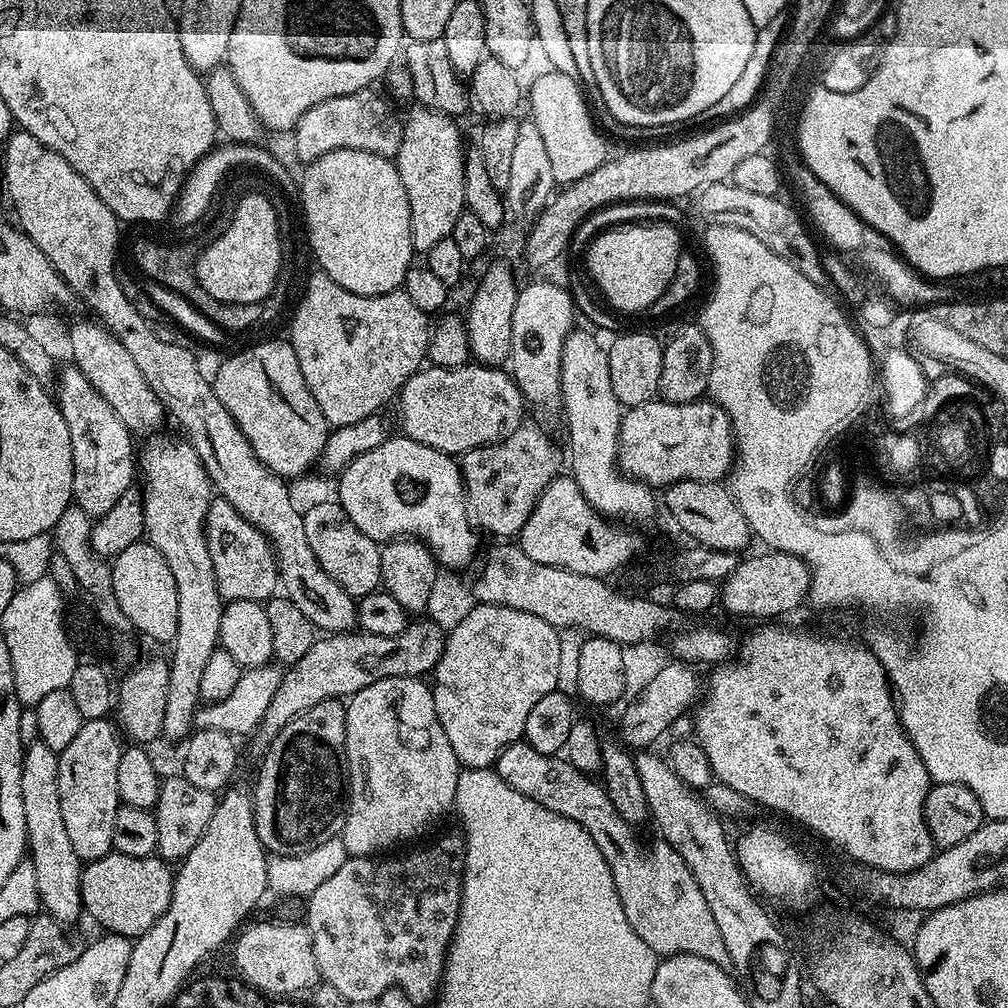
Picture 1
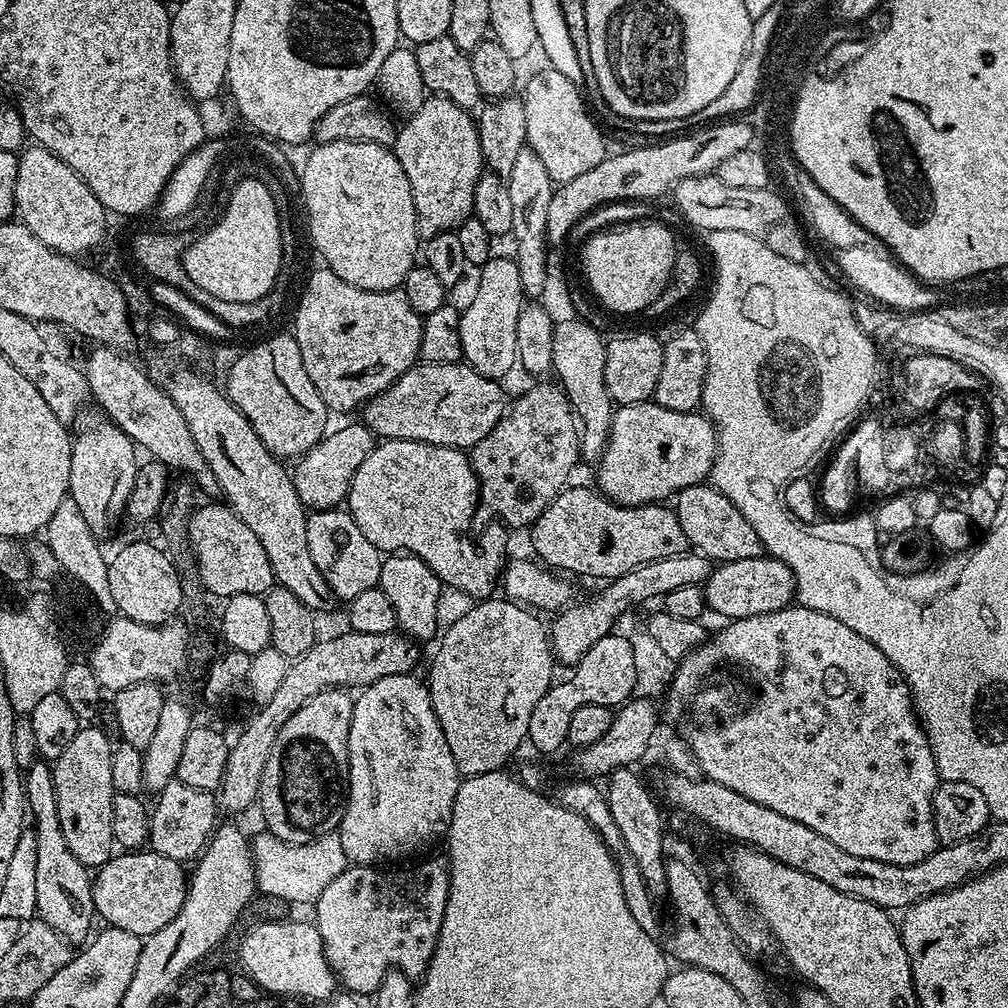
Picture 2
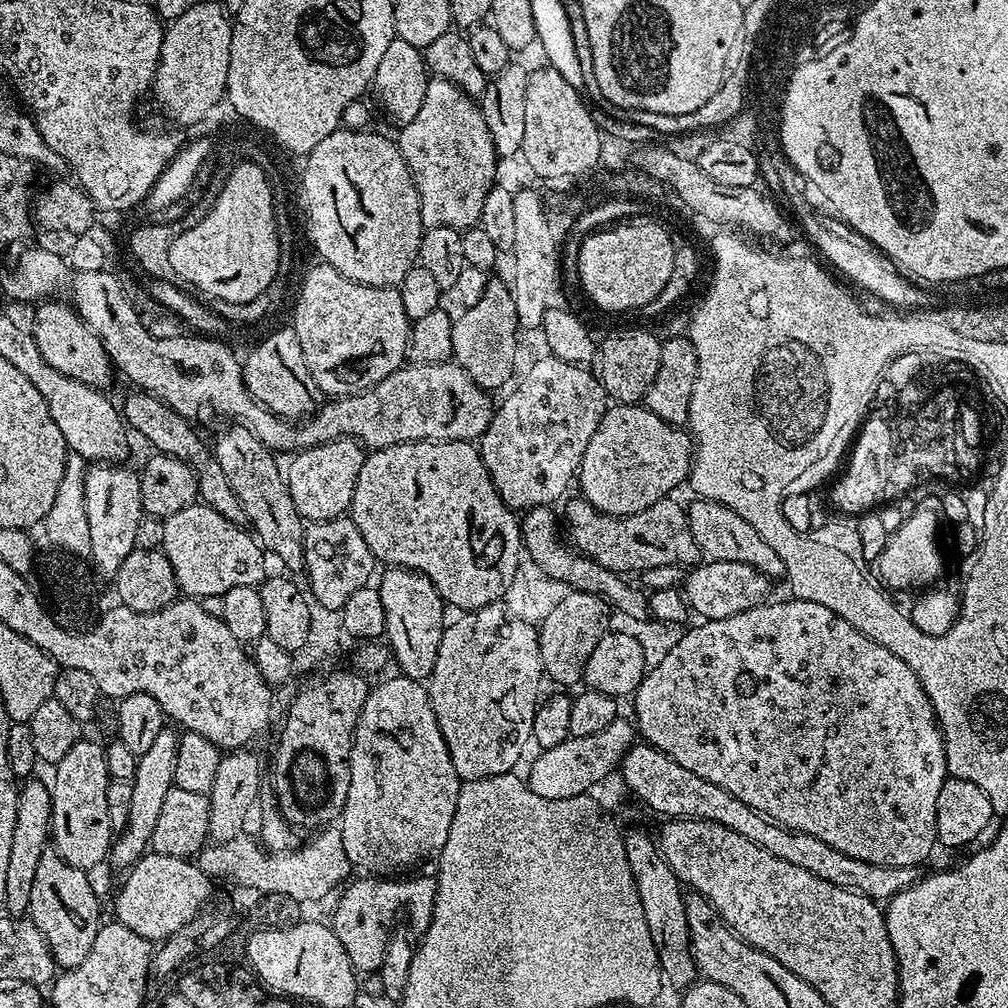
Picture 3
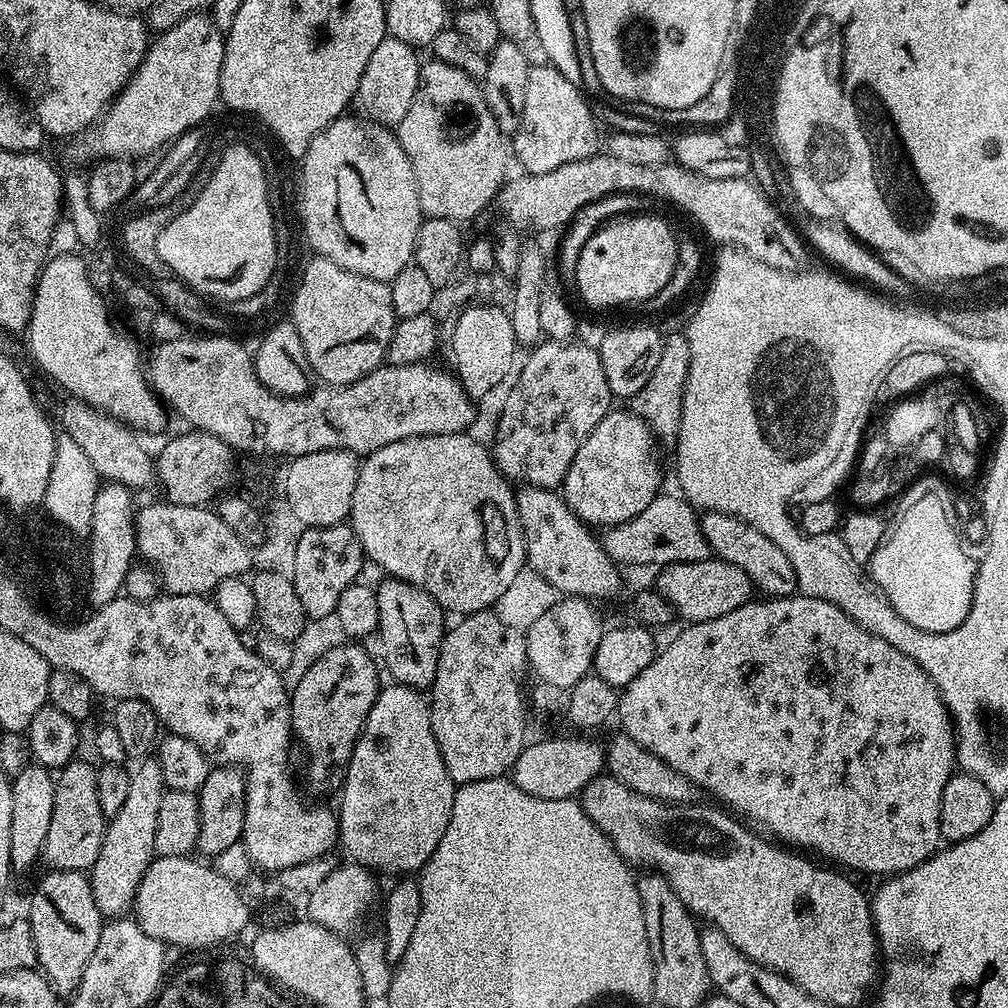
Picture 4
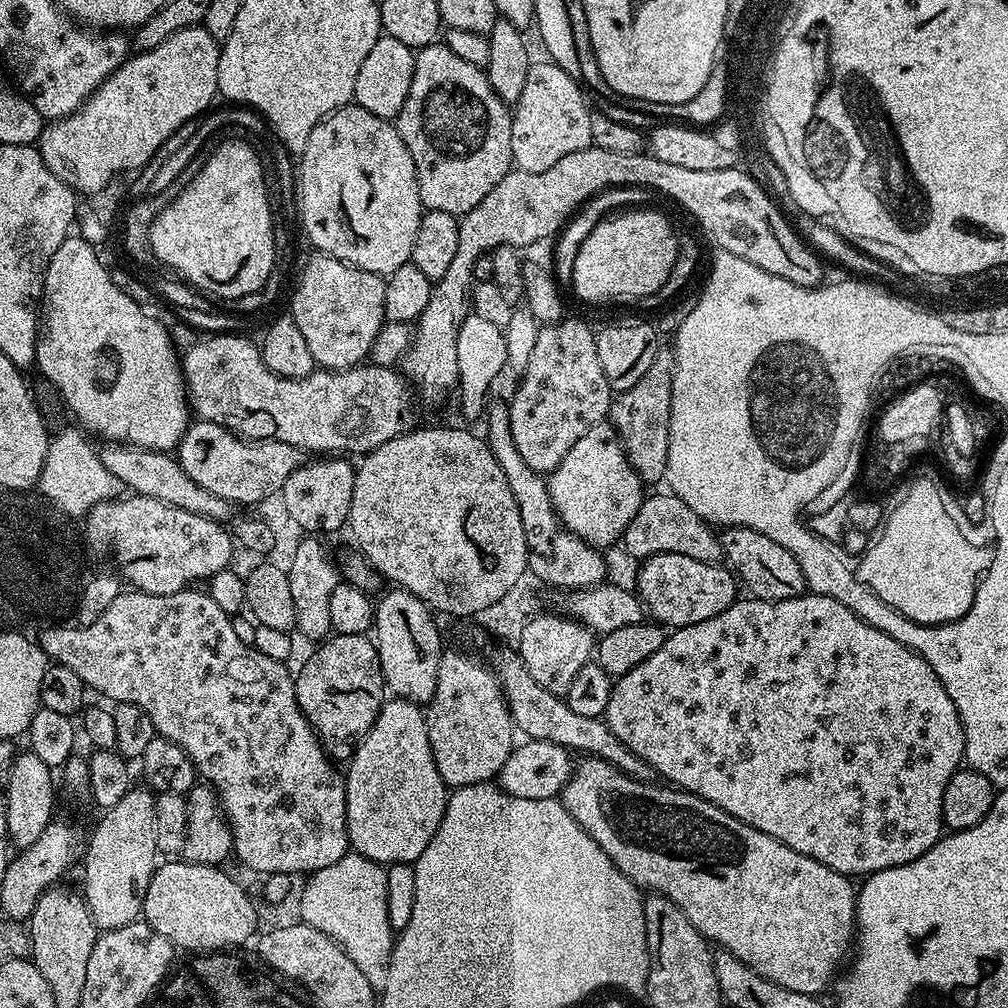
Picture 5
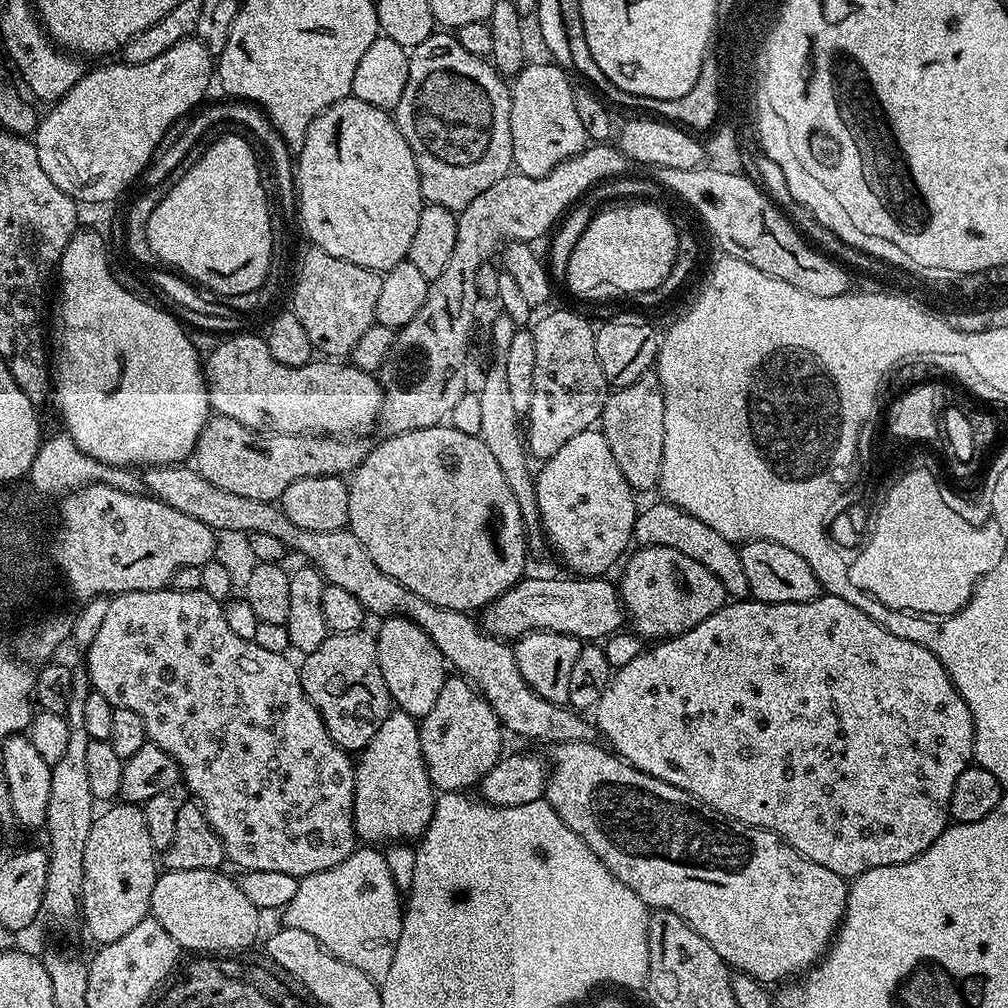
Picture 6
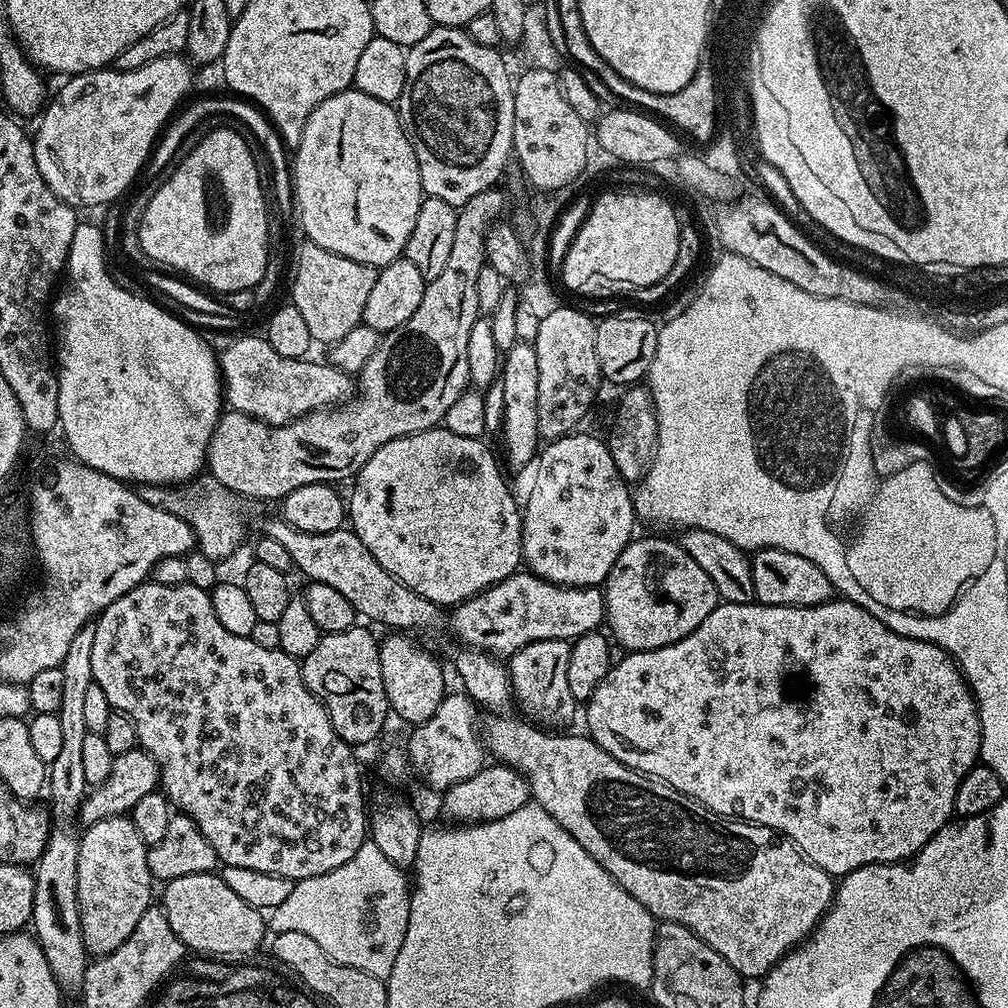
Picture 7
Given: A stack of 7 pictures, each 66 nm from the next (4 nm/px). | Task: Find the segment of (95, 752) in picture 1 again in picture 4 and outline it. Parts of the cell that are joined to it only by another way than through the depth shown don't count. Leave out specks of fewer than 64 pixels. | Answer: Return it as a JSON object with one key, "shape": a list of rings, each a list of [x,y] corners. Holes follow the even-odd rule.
{"shape":[[[83,758],[72,760],[65,768],[59,769],[58,775],[55,777],[56,793],[54,794],[54,814],[50,814],[50,830],[46,833],[46,842],[44,843],[43,863],[48,863],[47,867],[52,870],[70,870],[71,872],[84,872],[91,870],[94,862],[98,858],[98,850],[102,848],[104,841],[104,830],[106,827],[106,817],[102,814],[102,806],[98,806],[98,782],[96,781],[97,765],[87,764]]]}

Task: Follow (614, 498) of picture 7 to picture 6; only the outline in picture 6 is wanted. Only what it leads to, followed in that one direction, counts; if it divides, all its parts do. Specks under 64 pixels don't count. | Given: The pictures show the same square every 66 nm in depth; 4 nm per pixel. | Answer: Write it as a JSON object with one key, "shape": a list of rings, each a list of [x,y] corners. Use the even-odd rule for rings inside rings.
{"shape":[[[595,427],[582,430],[582,434],[574,434],[570,442],[564,443],[558,454],[543,461],[539,465],[540,473],[535,473],[538,514],[543,528],[545,541],[558,555],[564,559],[569,573],[577,576],[604,576],[616,564],[620,555],[629,551],[628,543],[633,543],[632,527],[636,524],[638,507],[637,493],[633,492],[630,482],[618,470],[618,462],[614,462],[614,454],[610,454],[603,432]]]}

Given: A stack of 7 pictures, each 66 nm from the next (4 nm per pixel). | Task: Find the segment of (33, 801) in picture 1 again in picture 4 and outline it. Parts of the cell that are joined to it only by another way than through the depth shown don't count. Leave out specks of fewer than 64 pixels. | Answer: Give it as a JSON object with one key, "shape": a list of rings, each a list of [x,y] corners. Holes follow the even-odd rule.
{"shape":[[[48,870],[36,884],[26,919],[32,927],[36,962],[57,997],[68,998],[76,991],[78,982],[98,946],[102,917],[94,902],[92,881],[84,872]]]}

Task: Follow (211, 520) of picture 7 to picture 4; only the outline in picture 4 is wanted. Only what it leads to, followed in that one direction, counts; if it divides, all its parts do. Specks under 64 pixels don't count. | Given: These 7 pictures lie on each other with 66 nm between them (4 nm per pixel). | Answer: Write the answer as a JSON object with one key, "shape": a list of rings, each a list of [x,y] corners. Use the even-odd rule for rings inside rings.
{"shape":[[[67,434],[57,435],[54,466],[50,466],[50,478],[46,482],[43,511],[48,511],[63,531],[76,538],[87,538],[92,534],[94,498],[101,487],[102,477],[94,470],[94,462],[86,458],[82,446]]]}

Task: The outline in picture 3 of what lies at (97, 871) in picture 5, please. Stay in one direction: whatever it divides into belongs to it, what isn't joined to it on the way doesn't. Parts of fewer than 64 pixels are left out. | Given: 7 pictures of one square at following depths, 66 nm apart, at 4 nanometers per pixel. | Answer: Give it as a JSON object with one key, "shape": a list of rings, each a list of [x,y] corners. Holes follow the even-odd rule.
{"shape":[[[166,726],[154,738],[150,750],[136,757],[136,773],[132,781],[130,794],[130,818],[126,826],[113,839],[110,853],[110,864],[119,870],[127,870],[149,851],[154,826],[158,823],[158,813],[162,810],[162,802],[166,798],[166,790],[174,786],[176,779],[176,751],[180,749],[180,737],[177,729]]]}

